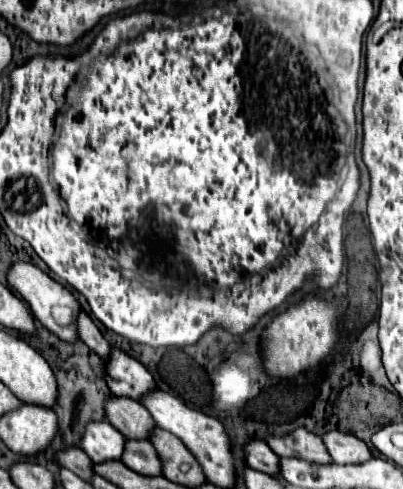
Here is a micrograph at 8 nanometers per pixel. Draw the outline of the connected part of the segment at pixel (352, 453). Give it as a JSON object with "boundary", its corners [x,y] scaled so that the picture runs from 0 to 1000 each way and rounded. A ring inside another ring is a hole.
{"boundary":[[[819,881],[799,894],[799,902],[814,914],[829,947],[839,947],[839,951],[888,951],[898,943],[923,939],[918,914],[878,890]]]}

